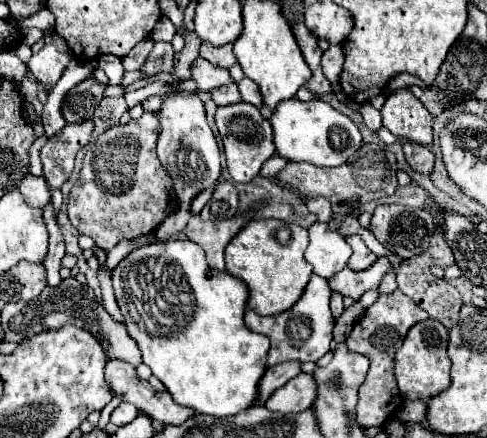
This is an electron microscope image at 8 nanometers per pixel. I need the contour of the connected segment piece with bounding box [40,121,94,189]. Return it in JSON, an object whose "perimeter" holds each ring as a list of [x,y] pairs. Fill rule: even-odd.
{"perimeter":[[[92,121],[70,123],[42,147],[40,159],[44,165],[44,179],[52,189],[60,189],[70,179],[76,155],[84,145],[88,145],[92,131]]]}

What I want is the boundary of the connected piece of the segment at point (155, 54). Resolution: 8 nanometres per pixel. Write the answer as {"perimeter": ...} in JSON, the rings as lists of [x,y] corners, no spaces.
{"perimeter":[[[156,43],[152,53],[148,55],[148,61],[144,63],[142,71],[148,77],[154,77],[156,73],[171,73],[171,61],[174,57],[172,43]]]}

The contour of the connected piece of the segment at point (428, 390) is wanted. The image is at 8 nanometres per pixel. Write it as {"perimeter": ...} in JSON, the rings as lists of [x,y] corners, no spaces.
{"perimeter":[[[426,319],[422,323],[416,323],[408,331],[402,347],[396,351],[396,379],[402,397],[412,401],[414,399],[428,401],[452,385],[450,359],[446,349],[448,349],[448,329],[436,319]]]}

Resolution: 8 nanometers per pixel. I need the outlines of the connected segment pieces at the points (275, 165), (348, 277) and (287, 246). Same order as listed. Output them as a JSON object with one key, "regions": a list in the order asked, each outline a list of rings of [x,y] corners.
{"regions":[[[[276,153],[264,163],[259,175],[266,178],[275,178],[276,175],[286,166],[287,162],[288,160],[286,158],[283,158]]],[[[378,257],[374,265],[370,265],[364,271],[352,271],[350,267],[344,267],[340,273],[336,273],[328,283],[332,291],[342,293],[344,297],[352,297],[354,301],[370,291],[376,289],[382,281],[382,277],[392,269],[392,263],[388,261],[388,257]]],[[[254,219],[244,225],[226,247],[226,271],[242,279],[250,289],[248,309],[258,315],[278,315],[290,309],[302,295],[312,267],[304,259],[308,233],[296,223],[278,219]]]]}

